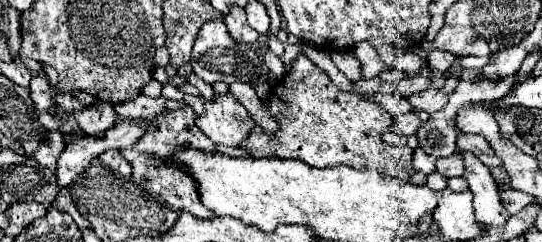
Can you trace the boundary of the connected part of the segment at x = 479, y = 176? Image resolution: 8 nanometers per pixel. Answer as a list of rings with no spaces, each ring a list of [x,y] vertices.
[[[466,152],[462,156],[466,166],[464,178],[474,196],[474,210],[478,222],[482,222],[482,226],[504,226],[508,222],[508,212],[502,206],[500,192],[494,178],[490,176],[490,170],[472,154]]]

